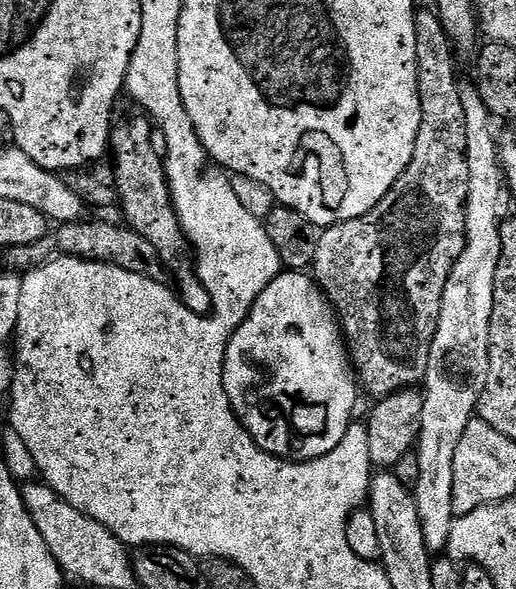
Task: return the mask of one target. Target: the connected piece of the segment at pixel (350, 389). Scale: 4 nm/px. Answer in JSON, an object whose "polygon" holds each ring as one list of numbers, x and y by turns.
{"polygon":[[250,311,246,320,232,330,223,355,223,383,229,404,262,450,288,462,308,462,333,452,341,444,356,417,355,401,360,394,349,354,281,354,281,346,253,346,253,312]]}

